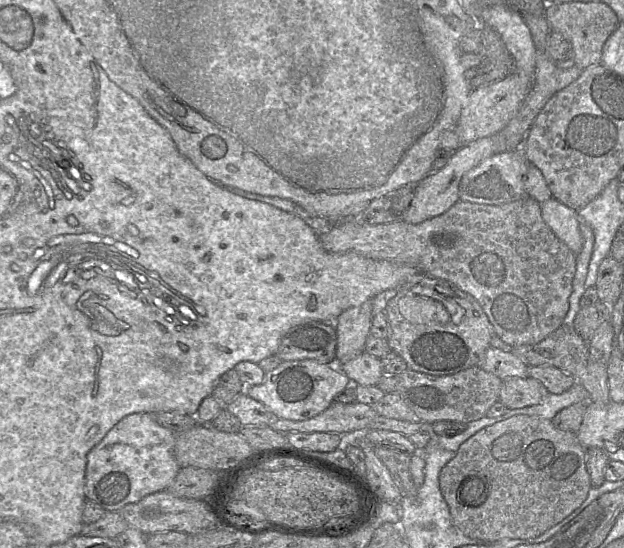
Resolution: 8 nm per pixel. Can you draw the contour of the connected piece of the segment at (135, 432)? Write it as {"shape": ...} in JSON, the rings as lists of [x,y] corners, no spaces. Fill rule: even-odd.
{"shape":[[[133,413],[125,416],[89,451],[85,470],[86,499],[96,502],[105,511],[119,511],[149,494],[166,490],[174,481],[181,468],[174,457],[177,434],[160,425],[153,415]]]}

